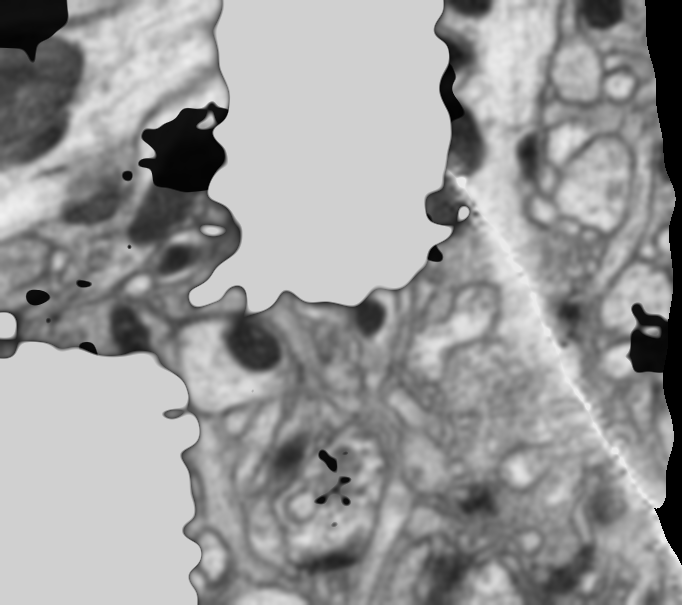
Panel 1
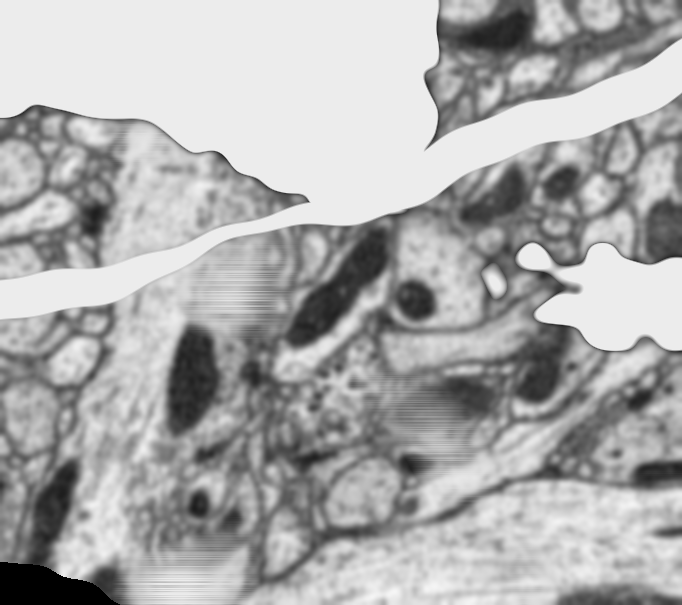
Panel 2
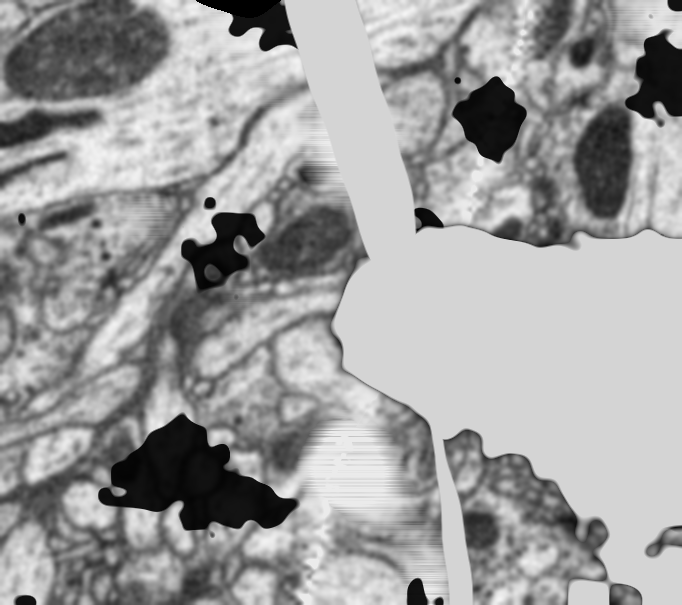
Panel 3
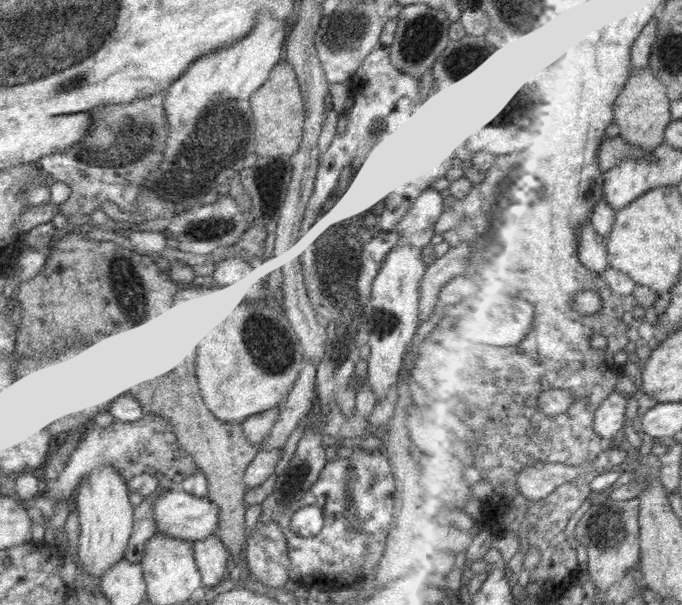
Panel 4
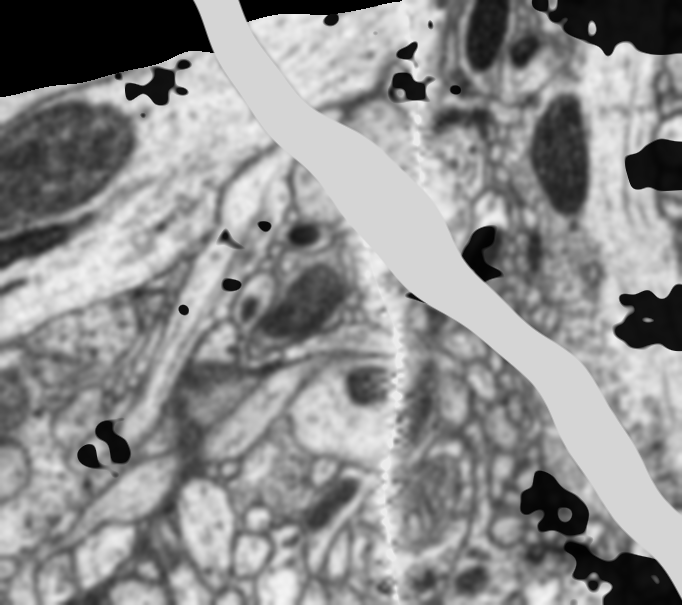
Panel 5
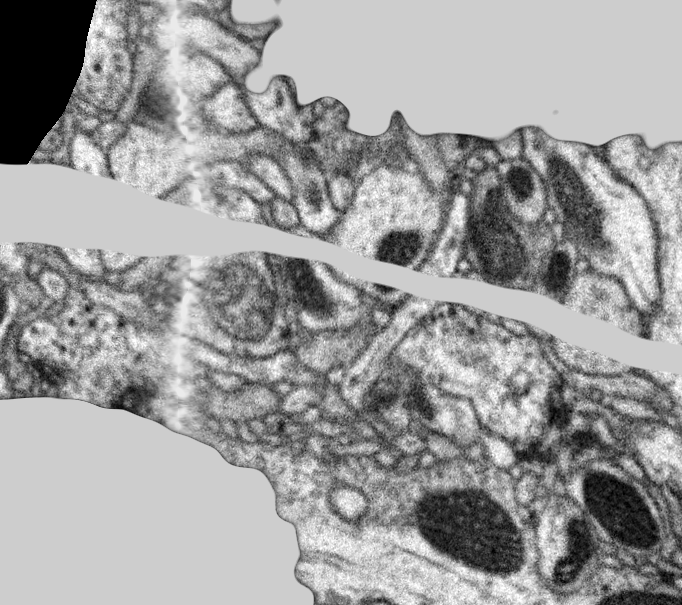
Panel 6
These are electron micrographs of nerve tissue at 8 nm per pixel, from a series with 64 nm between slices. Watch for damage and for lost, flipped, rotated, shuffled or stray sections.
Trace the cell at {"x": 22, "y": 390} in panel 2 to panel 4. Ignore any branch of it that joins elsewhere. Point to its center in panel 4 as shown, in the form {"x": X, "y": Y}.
{"x": 642, "y": 111}

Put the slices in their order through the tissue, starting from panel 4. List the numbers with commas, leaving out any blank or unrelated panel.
4, 1, 6, 5, 3, 2

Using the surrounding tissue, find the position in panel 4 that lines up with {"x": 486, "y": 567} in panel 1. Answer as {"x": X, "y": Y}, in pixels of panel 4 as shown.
{"x": 488, "y": 584}

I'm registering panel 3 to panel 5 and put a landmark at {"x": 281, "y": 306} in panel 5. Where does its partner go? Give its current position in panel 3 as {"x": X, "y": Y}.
{"x": 285, "y": 240}

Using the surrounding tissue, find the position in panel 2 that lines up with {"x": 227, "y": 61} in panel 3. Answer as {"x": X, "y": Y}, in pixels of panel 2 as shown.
{"x": 468, "y": 577}

